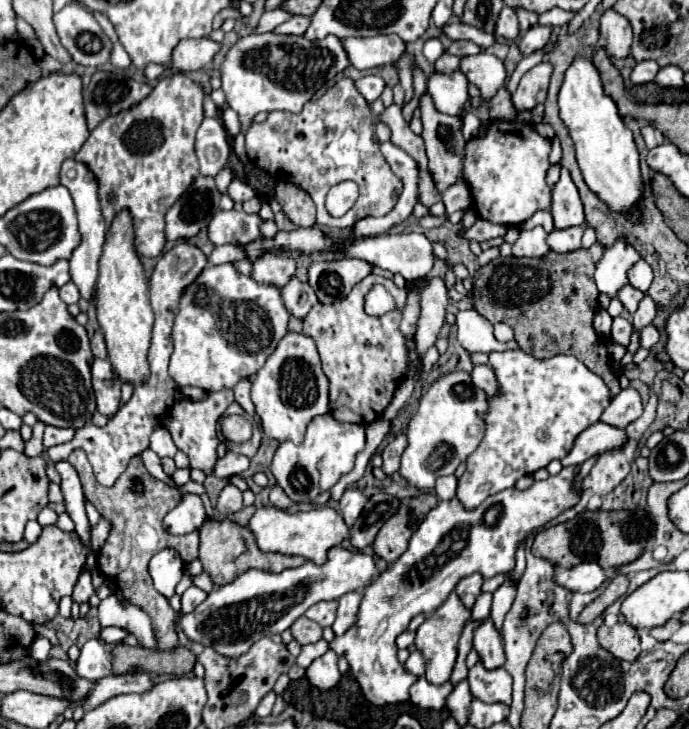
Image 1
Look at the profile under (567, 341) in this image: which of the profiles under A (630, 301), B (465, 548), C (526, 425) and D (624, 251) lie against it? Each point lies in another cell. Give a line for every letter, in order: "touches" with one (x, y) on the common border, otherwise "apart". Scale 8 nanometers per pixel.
A: apart
B: apart
C: touches (573, 356)
D: touches (594, 274)

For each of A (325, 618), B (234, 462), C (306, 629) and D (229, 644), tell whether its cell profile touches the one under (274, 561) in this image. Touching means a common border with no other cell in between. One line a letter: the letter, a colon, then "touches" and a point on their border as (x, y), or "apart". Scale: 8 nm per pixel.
A: apart
B: apart
C: apart
D: touches (263, 570)

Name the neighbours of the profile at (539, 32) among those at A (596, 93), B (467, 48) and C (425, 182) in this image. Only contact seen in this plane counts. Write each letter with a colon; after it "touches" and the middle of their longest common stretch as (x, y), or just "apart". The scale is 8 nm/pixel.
A: apart
B: apart
C: apart

